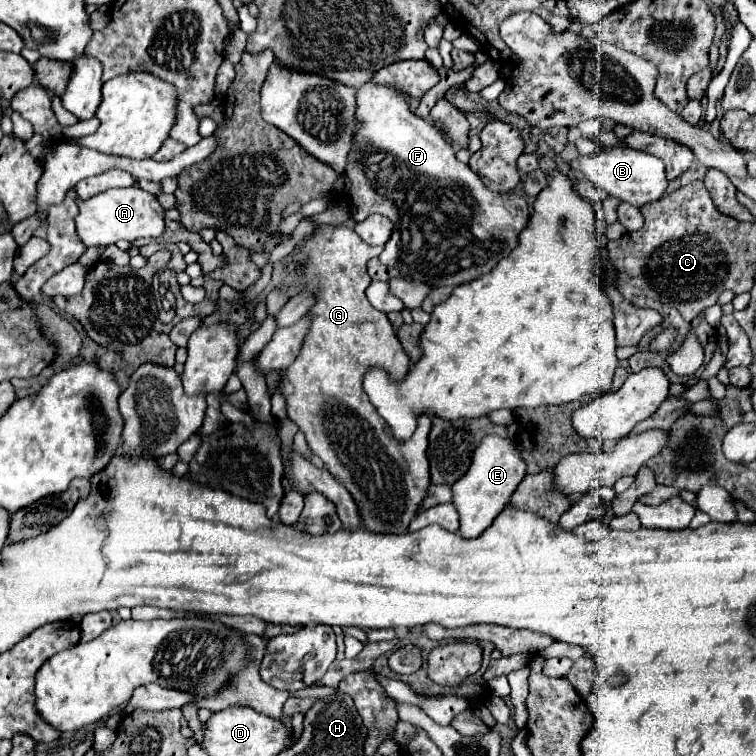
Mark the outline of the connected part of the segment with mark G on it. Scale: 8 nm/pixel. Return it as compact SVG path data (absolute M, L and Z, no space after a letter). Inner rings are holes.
M318 225L316 229L318 233L314 235L314 239L308 241L306 247L294 251L294 257L286 259L286 261L296 259L300 263L306 263L306 269L300 273L298 283L304 285L306 291L316 293L318 303L310 311L314 319L304 339L302 353L284 371L280 393L286 397L288 417L306 435L310 451L324 461L332 477L340 481L356 501L362 527L374 533L396 533L396 535L406 533L408 523L420 513L424 497L428 495L430 487L430 467L426 459L426 449L428 449L428 433L432 421L428 415L420 415L414 435L408 441L396 441L392 437L390 425L376 413L376 409L368 401L368 395L362 389L364 375L370 369L384 369L390 381L396 383L400 383L404 375L408 375L410 371L410 357L404 353L400 341L396 339L392 323L388 321L386 313L374 309L366 297L366 287L372 281L366 271L366 265L370 259L378 257L384 251L384 247L370 247L360 239L360 235L354 229L348 229L344 225L340 227ZM318 273L328 273L326 287L324 287L324 275Z

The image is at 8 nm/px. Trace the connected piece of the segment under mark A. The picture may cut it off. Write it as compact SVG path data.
M138 185L126 187L126 189L110 189L96 197L90 197L88 201L78 199L78 217L76 217L76 229L80 239L86 247L106 247L110 243L116 243L120 239L136 241L142 237L156 239L164 231L164 209L158 203L156 195L142 191Z

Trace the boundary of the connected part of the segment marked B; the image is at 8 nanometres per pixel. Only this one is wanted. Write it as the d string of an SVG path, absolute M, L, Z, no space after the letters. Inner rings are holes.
M626 143L604 149L604 151L594 153L594 155L580 157L578 171L582 177L590 179L598 191L606 191L608 195L614 195L620 201L626 201L626 203L636 205L636 207L658 201L668 187L664 163L658 157L652 157L650 153L628 147Z

